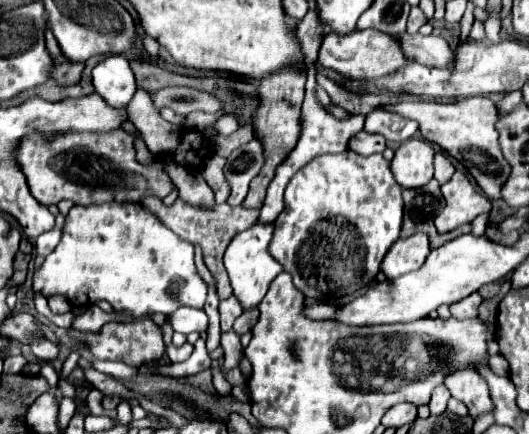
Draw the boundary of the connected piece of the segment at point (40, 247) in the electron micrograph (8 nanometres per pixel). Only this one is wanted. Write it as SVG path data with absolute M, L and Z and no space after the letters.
M58 214L56 216L56 228L52 228L50 232L46 232L44 236L40 236L36 240L36 252L42 254L42 256L48 256L60 242L60 236L62 236L62 226L64 226L64 216Z

